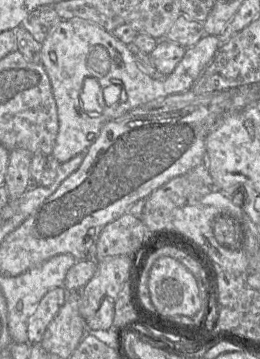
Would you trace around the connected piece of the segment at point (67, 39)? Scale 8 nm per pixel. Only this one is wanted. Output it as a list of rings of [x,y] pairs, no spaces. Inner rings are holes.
[[[62,19],[42,42],[41,47],[41,63],[51,82],[59,125],[51,156],[60,164],[65,163],[74,156],[87,151],[107,122],[117,120],[134,108],[157,98],[190,90],[214,58],[220,45],[221,41],[218,36],[204,35],[195,45],[186,48],[183,58],[172,73],[163,79],[155,79],[139,66],[130,47],[111,32],[83,19]],[[111,85],[121,86],[121,93],[119,99],[113,105],[107,105],[103,98],[103,92]]]

